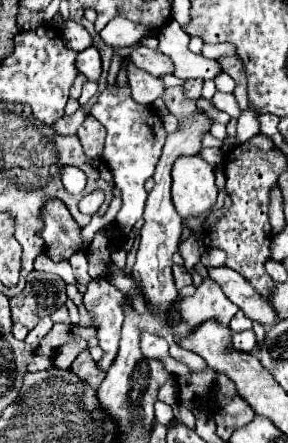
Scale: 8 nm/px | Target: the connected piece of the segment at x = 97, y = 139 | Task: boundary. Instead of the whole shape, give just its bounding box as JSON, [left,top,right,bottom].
[77,114,105,158]

